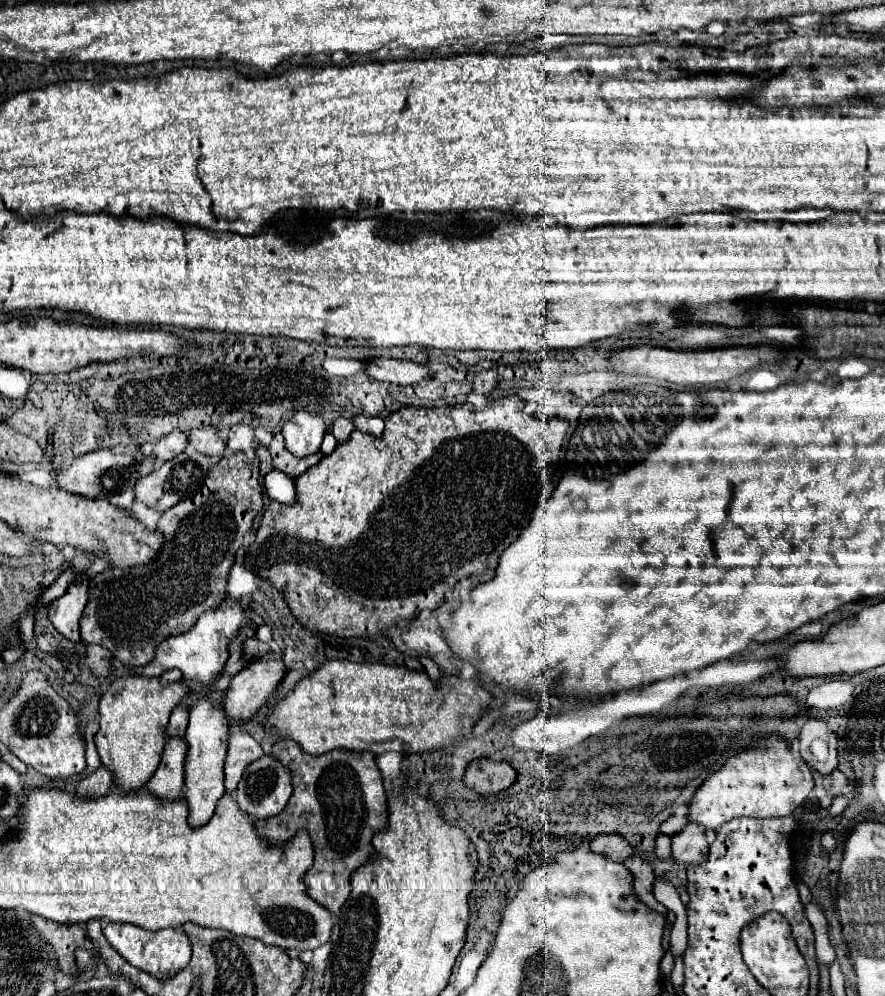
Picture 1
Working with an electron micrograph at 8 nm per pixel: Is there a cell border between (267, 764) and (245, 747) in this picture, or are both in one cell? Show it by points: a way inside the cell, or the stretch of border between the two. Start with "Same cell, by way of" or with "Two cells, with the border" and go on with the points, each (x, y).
Two cells, with the border (234, 792), (248, 765), (257, 761), (265, 750)

